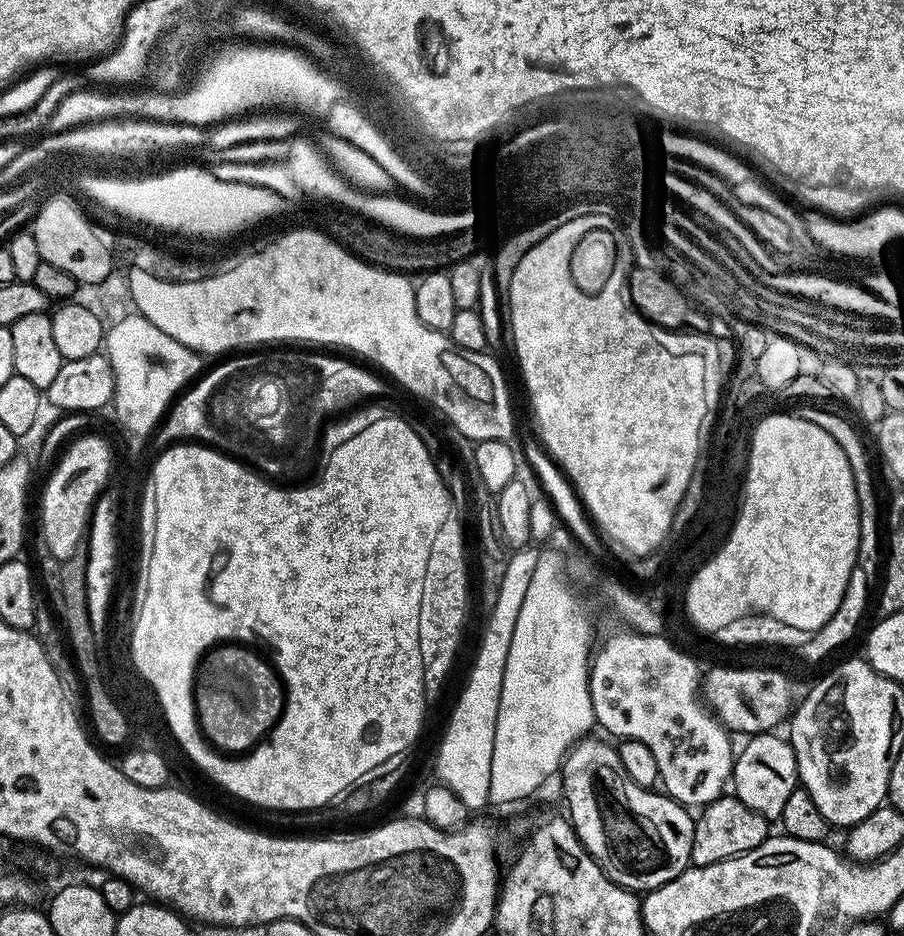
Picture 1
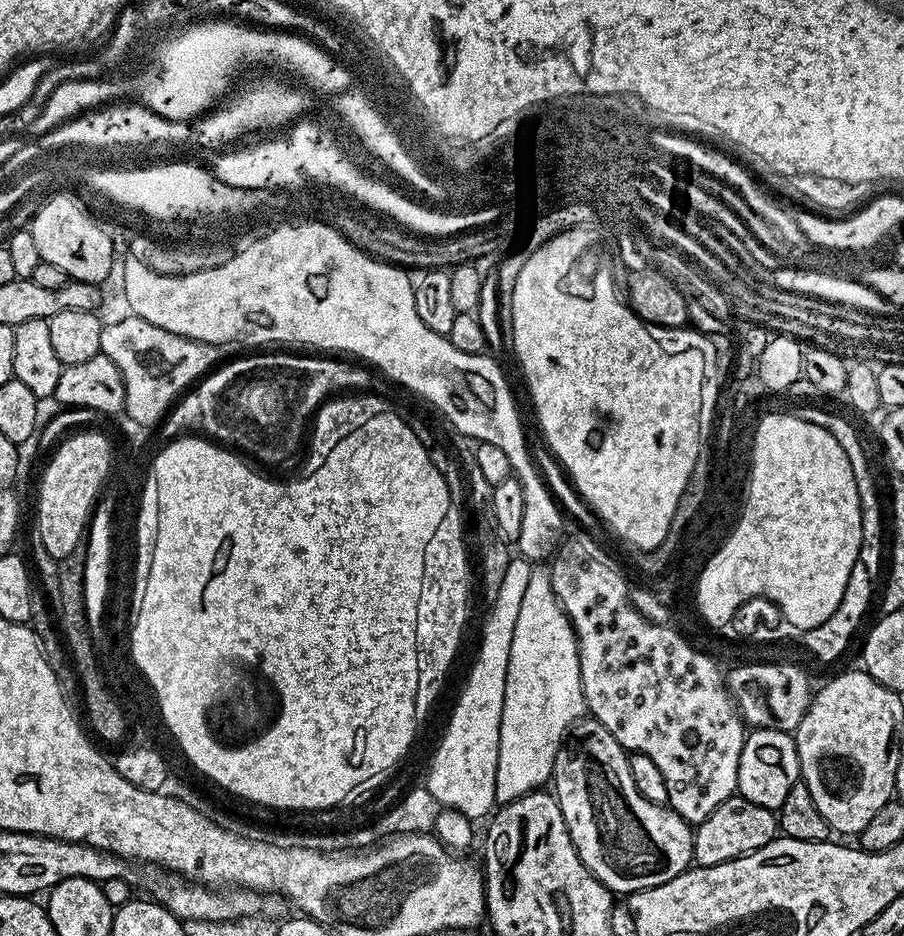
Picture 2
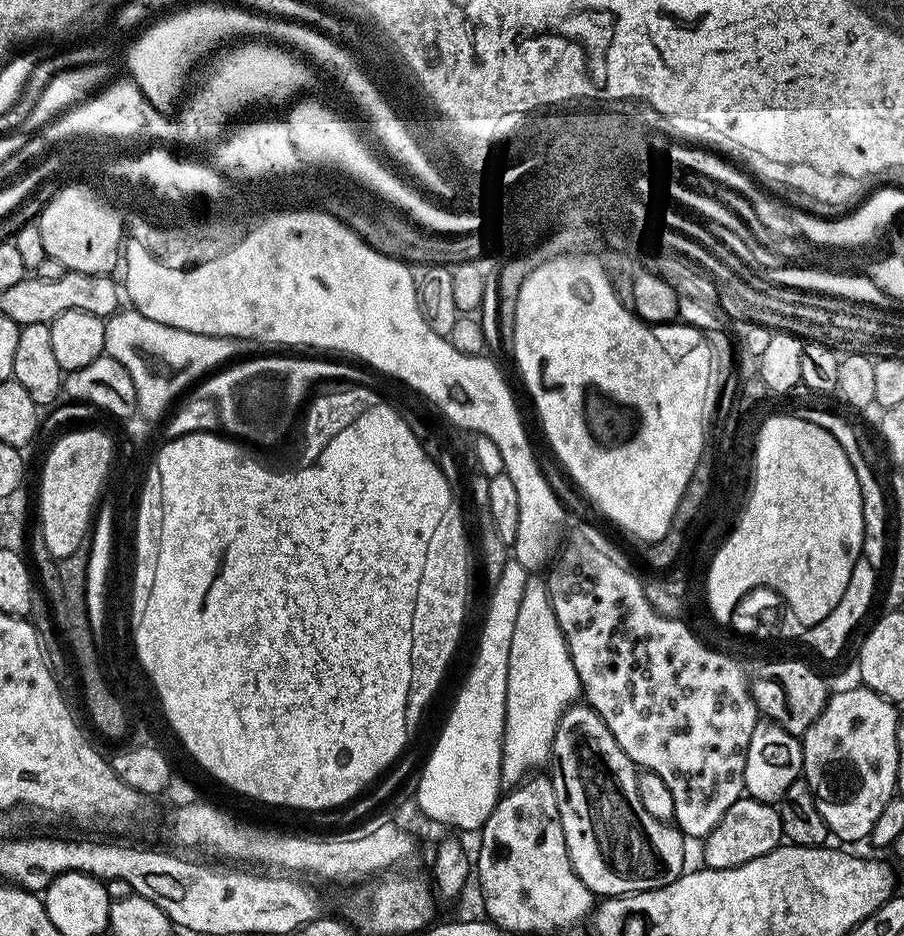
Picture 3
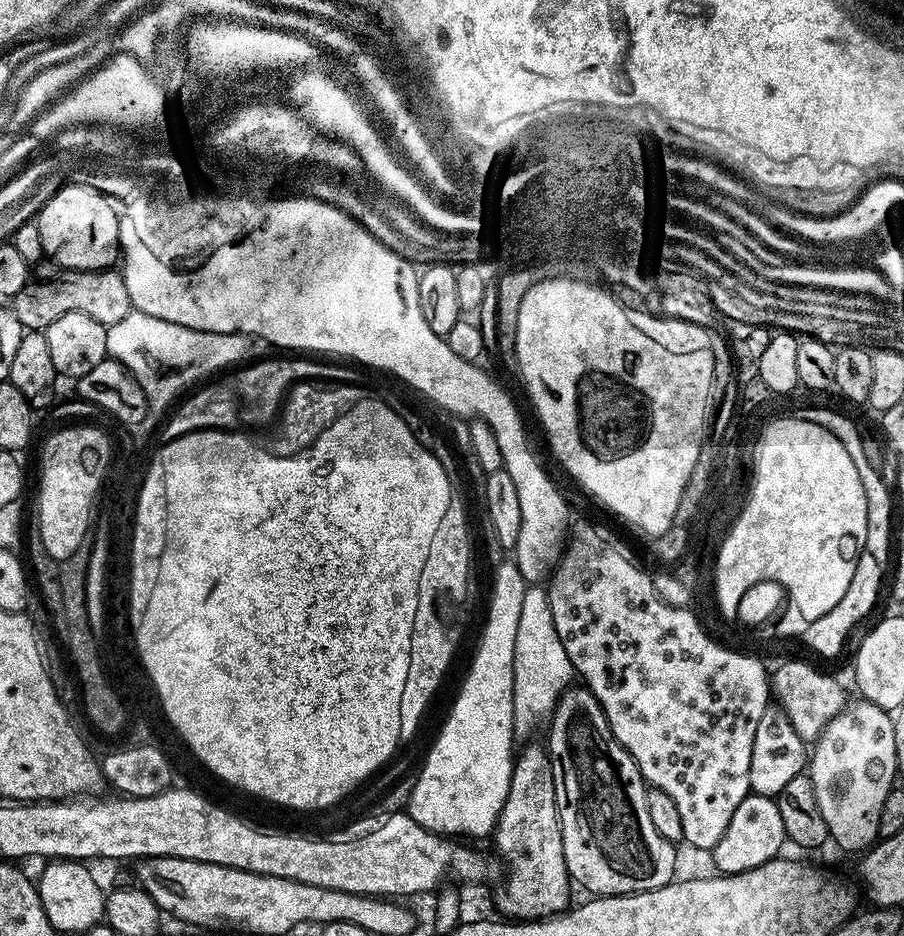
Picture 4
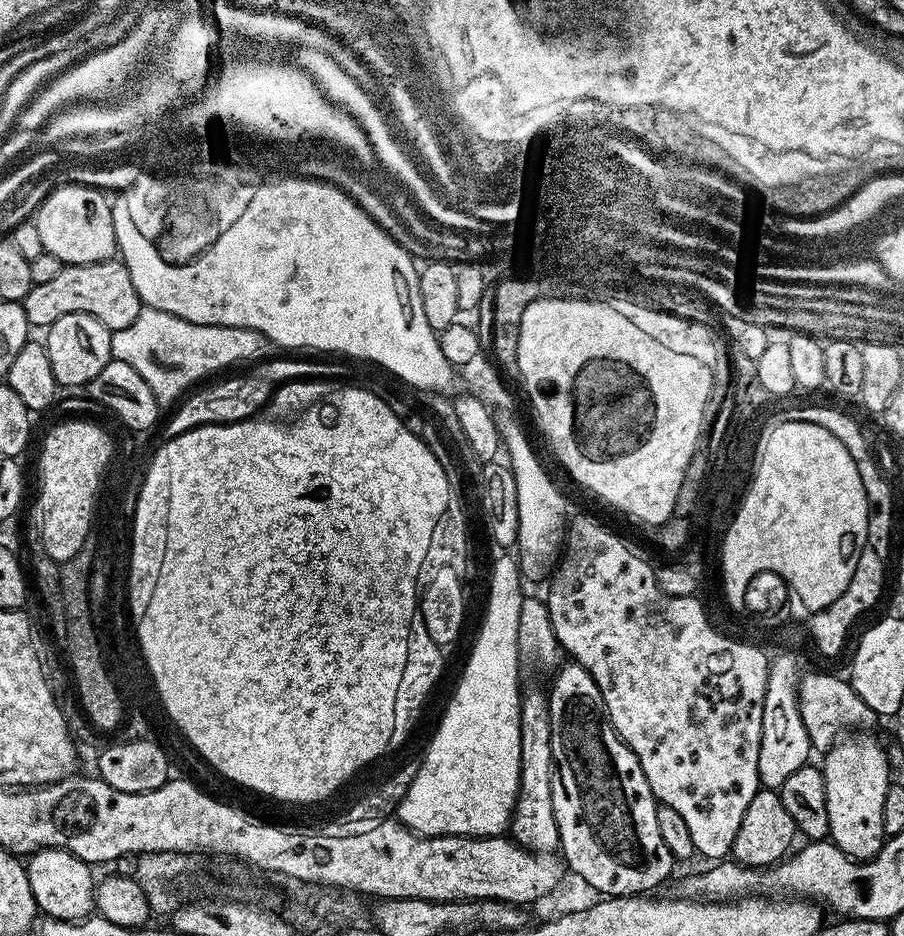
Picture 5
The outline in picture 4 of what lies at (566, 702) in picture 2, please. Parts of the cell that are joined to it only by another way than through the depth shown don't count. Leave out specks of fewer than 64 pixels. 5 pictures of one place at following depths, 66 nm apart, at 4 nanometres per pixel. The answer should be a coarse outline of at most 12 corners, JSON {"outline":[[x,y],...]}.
{"outline":[[524,593],[512,726],[528,732],[573,679],[545,593]]}

